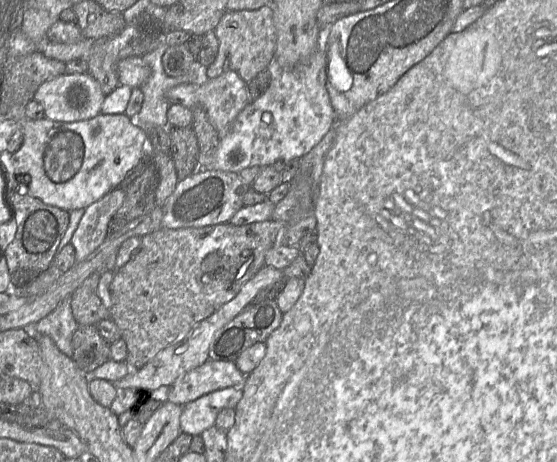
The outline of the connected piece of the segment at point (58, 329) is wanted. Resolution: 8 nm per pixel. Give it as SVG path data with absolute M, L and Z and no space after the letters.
M68 297L29 330L34 335L49 336L62 353L72 357L72 337L78 327L79 324L73 316L70 297Z

